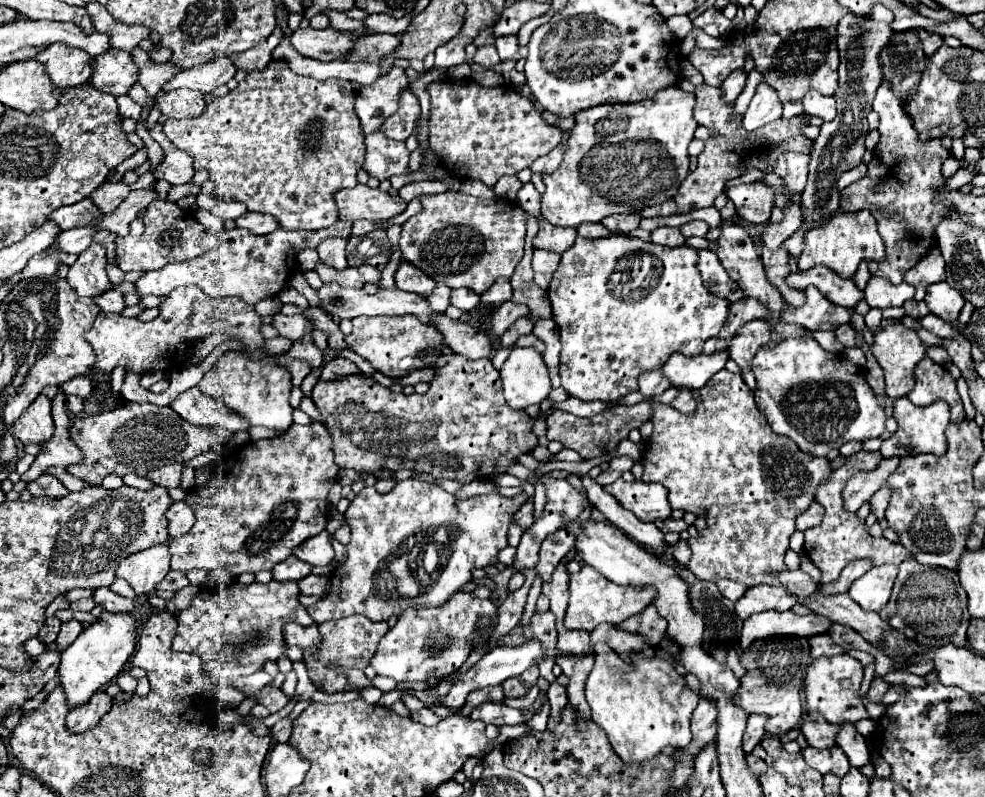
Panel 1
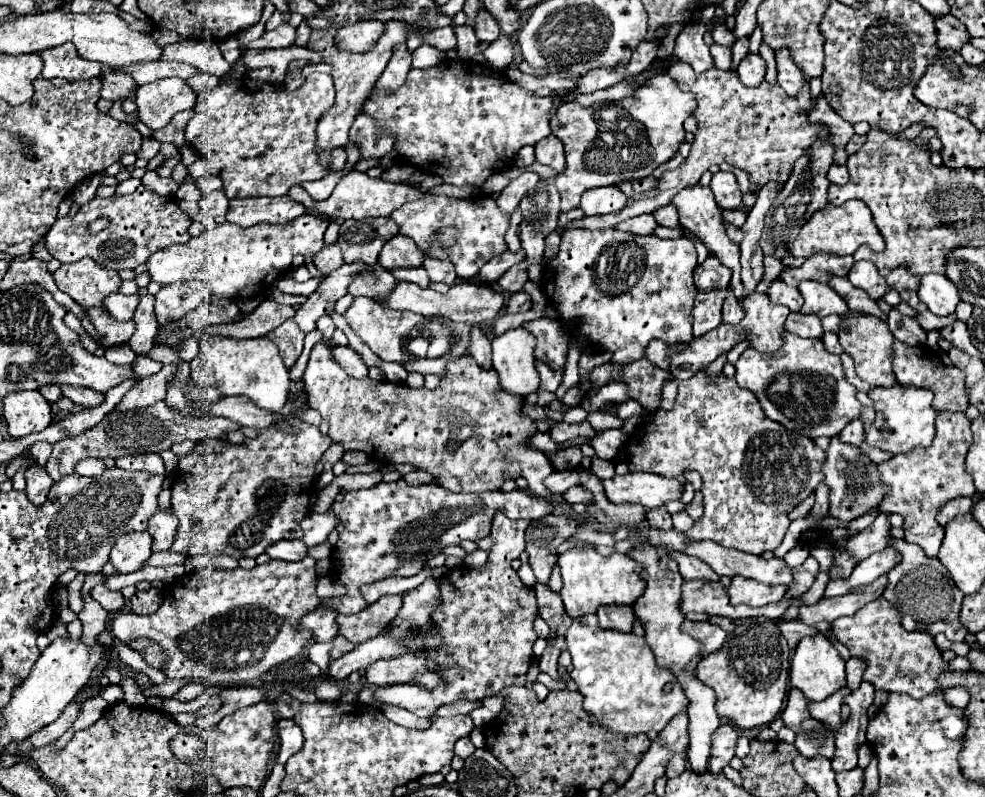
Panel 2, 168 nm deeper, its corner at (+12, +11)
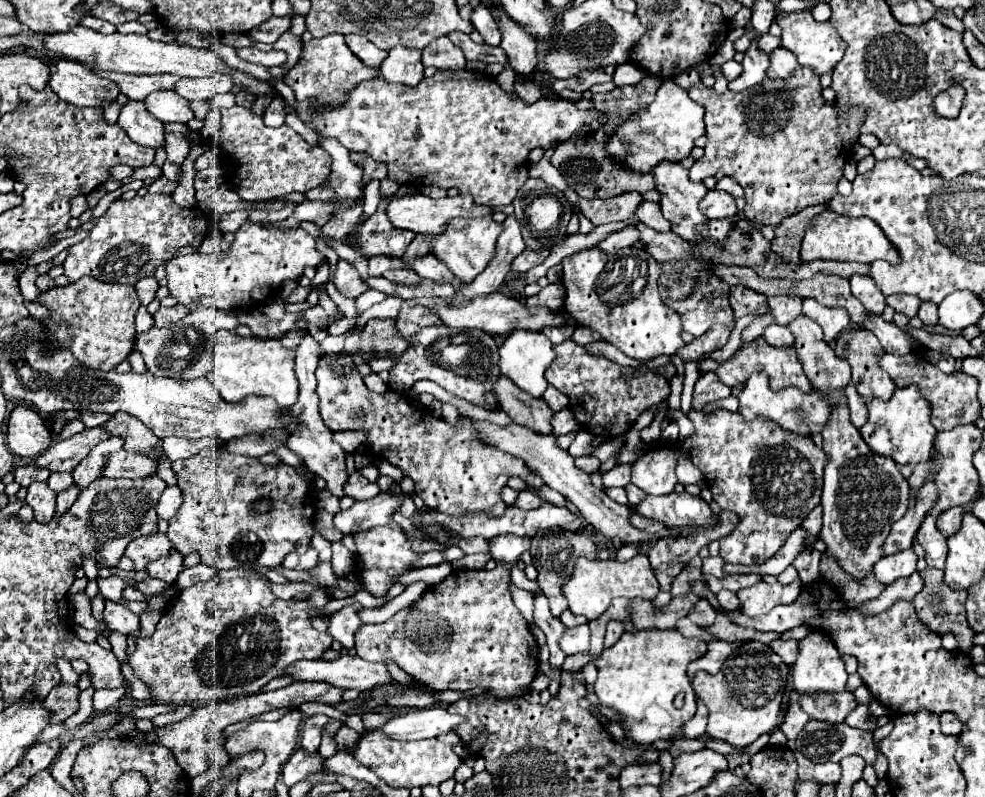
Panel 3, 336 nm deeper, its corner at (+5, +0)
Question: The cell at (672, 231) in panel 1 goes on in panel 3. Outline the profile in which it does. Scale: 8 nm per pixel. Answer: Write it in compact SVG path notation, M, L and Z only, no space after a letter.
M629 227L629 229L621 229L621 231L609 235L607 241L601 241L599 249L607 251L607 253L617 253L619 249L623 249L623 247L631 247L631 245L635 245L637 241L641 241L641 233L639 233L639 229Z

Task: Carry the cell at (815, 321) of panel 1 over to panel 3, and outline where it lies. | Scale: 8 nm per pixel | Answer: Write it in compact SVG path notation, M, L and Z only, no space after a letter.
M813 299L803 301L803 313L821 325L827 343L831 339L835 339L843 329L847 329L849 321L851 321L849 313L845 313L845 309L825 307L825 305L821 305L821 303L813 301Z

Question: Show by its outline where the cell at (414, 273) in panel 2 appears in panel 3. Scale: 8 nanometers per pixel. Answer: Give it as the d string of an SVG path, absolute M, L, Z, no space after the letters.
M399 269L399 271L389 271L383 273L385 279L389 279L391 283L397 285L407 285L407 287L417 287L421 283L421 277L413 271L413 269Z

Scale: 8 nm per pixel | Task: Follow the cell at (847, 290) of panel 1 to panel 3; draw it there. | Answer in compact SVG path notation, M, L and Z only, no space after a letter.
M871 313L869 317L865 317L863 321L863 327L873 331L877 335L877 339L881 341L883 349L887 353L893 353L893 355L905 355L909 353L909 343L905 341L905 335L901 333L901 329L897 329L897 325L893 323L887 323L881 319L881 315L875 315Z

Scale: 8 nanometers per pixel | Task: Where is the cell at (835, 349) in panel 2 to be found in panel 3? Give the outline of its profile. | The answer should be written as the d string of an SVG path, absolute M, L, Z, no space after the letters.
M853 381L847 383L847 405L849 405L849 411L851 411L851 423L857 429L861 429L867 421L867 405L865 405L863 397L855 391Z

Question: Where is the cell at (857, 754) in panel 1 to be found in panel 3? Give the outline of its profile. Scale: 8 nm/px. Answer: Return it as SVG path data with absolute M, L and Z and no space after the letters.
M837 693L837 697L801 697L801 707L811 719L827 723L843 723L847 713L857 707L853 693Z

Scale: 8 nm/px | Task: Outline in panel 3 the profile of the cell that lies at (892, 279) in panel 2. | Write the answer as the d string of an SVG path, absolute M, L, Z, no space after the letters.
M905 295L905 297L887 297L887 305L891 305L895 311L905 313L909 319L917 315L917 309L921 305L921 301L913 295Z

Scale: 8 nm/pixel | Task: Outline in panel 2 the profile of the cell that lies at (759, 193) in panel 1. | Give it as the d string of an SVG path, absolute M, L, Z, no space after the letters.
M718 172L712 176L710 190L722 210L736 210L742 206L742 192L738 190L736 178L732 172Z

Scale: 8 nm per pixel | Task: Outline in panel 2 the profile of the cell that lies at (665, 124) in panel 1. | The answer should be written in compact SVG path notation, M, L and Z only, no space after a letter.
M670 74L652 76L632 98L624 98L620 102L598 102L590 108L582 108L576 102L564 102L552 118L552 134L564 142L566 150L566 172L558 174L558 178L548 180L548 184L556 184L562 196L562 212L578 208L580 196L584 190L596 186L614 186L620 180L638 180L654 172L660 164L668 162L678 146L684 142L684 120L692 116L696 110L694 94L682 92L678 84L670 78Z

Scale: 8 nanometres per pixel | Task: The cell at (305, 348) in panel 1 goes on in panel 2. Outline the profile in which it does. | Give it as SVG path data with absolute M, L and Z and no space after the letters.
M352 262L330 272L326 280L320 282L318 290L310 294L308 300L296 310L294 320L300 326L300 330L312 332L316 328L316 320L334 310L336 300L340 300L346 294L350 278L354 278L354 274L362 274L362 270L370 270L370 266L364 262Z

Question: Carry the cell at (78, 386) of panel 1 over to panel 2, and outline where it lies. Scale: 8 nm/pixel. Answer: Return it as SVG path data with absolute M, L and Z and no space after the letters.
M60 386L60 388L66 398L70 398L76 406L82 406L82 408L96 408L106 400L104 394L96 394L94 390L84 390L76 386Z

